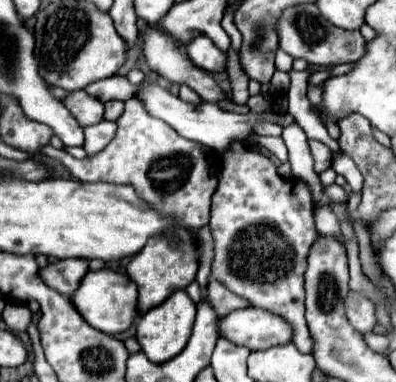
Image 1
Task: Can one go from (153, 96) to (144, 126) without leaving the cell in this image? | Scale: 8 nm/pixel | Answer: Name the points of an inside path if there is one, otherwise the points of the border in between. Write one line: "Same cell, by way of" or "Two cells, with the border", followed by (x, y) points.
Two cells, with the border (134, 98), (144, 105), (144, 110), (148, 113), (148, 116), (165, 121), (181, 137), (207, 145), (207, 147), (218, 152)

